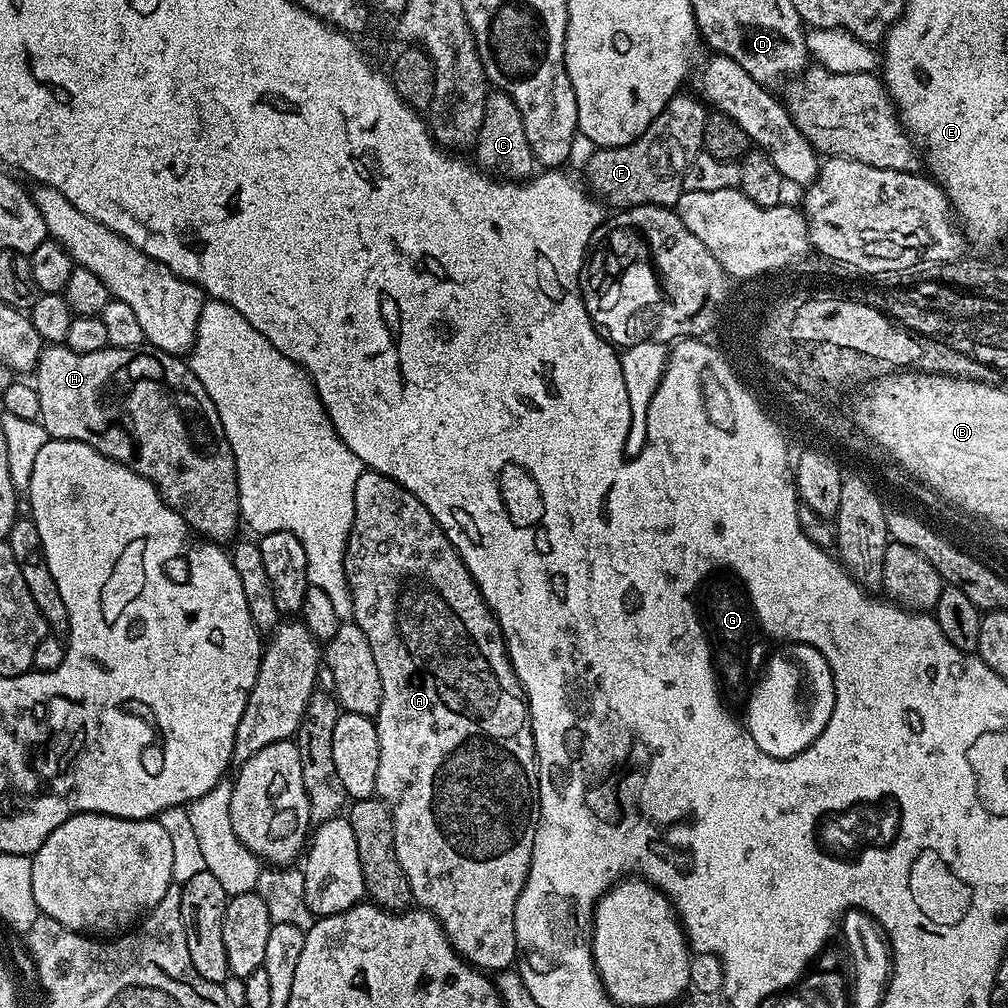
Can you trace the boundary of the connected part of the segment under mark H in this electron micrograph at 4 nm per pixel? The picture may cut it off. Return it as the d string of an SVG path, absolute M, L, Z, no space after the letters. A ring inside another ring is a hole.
M54 344L45 347L40 353L38 362L34 369L34 385L38 394L41 412L39 421L44 425L49 437L53 440L77 440L102 454L106 454L111 460L119 464L126 464L146 478L154 487L160 490L162 499L181 516L192 531L203 536L204 539L213 542L231 541L237 535L236 524L241 523L240 519L240 495L238 494L238 478L236 477L236 463L234 454L230 450L230 442L226 438L226 430L222 430L222 418L218 418L218 410L214 402L210 402L210 394L206 394L206 386L198 382L192 369L179 356L172 356L169 352L163 352L151 346L138 348L103 348L94 350L94 354L74 354L64 344Z

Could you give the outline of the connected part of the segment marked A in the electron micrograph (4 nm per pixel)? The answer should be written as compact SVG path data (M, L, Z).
M371 470L364 471L354 486L354 522L348 535L346 556L350 561L348 589L352 592L352 620L362 630L362 634L366 634L366 642L370 642L370 651L373 652L374 662L378 666L378 678L382 678L382 702L374 717L378 730L376 796L387 804L392 815L394 850L398 854L398 862L402 862L402 874L406 874L410 882L413 901L439 922L448 935L452 948L461 953L469 964L481 970L513 967L518 960L516 903L532 864L540 795L528 702L508 657L504 635L500 633L498 622L492 617L488 603L482 598L470 570L466 570L462 558L454 550L450 538L446 538L442 526L434 522L430 510L426 510L426 506L422 506L422 502L418 502L418 498L414 498L410 490Z

